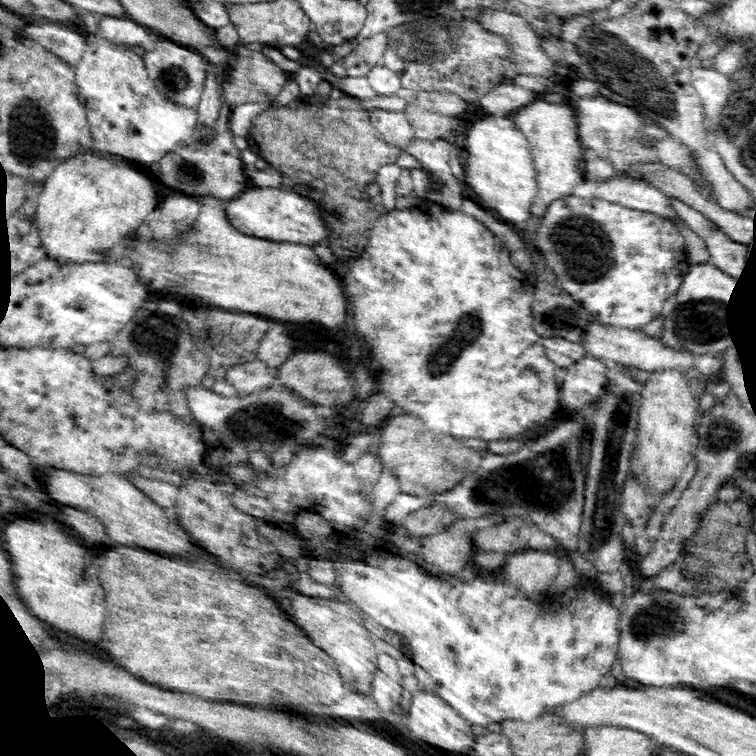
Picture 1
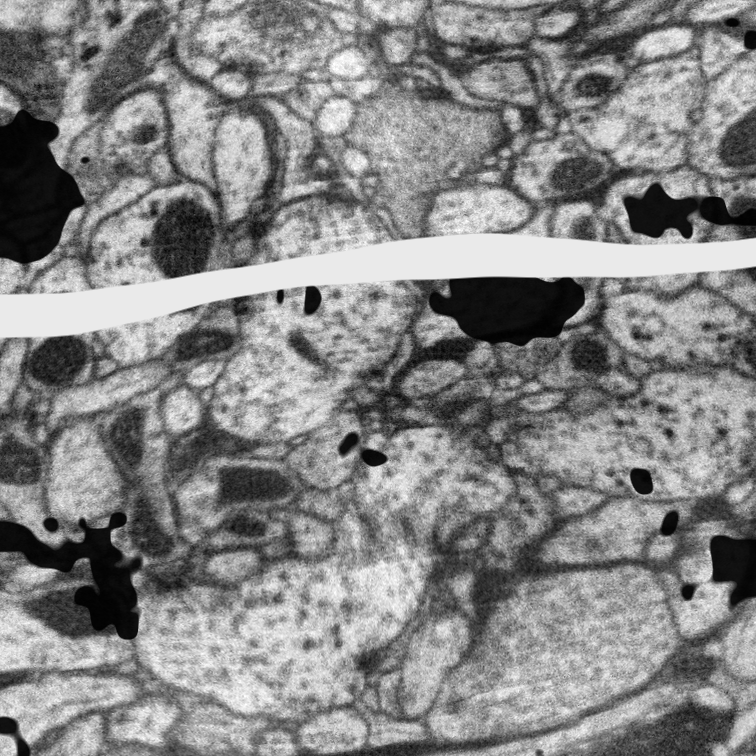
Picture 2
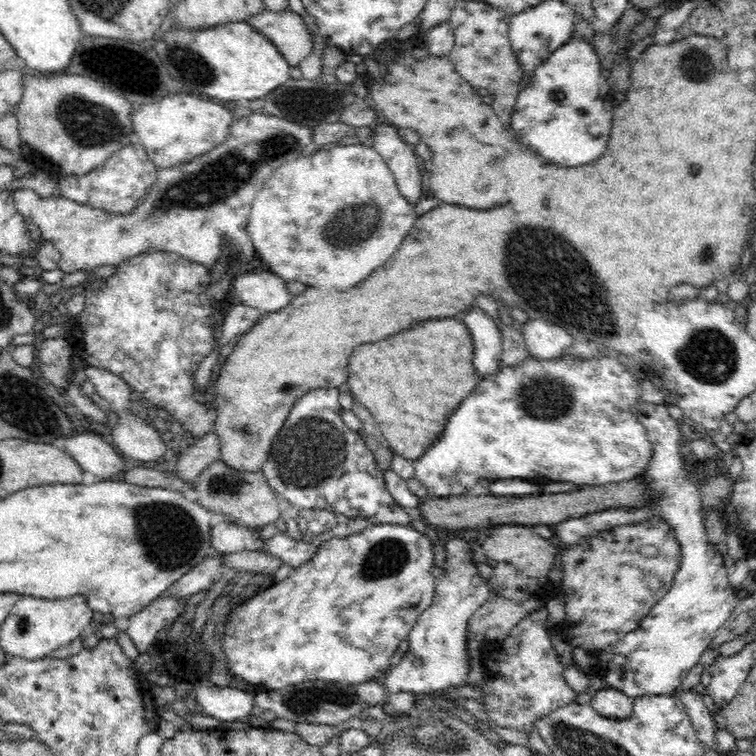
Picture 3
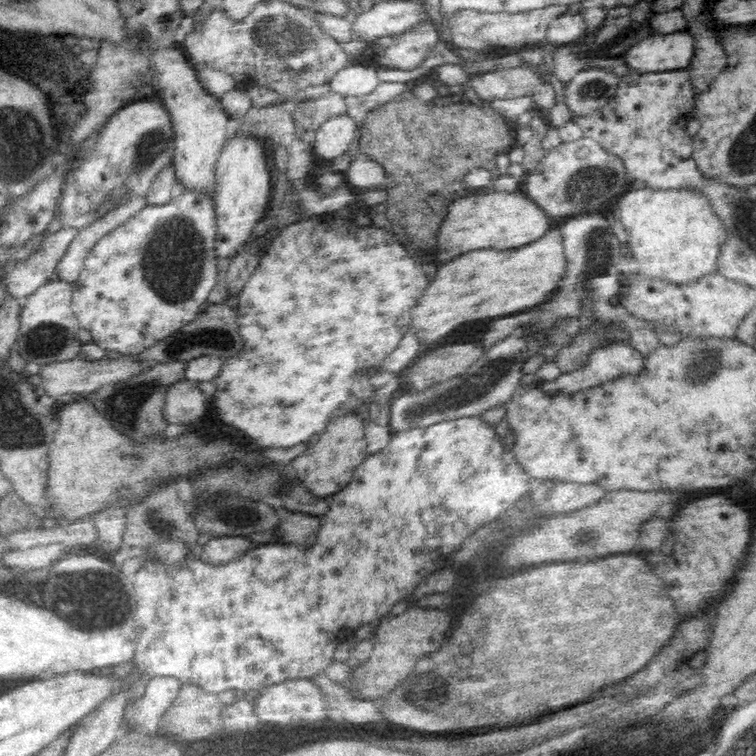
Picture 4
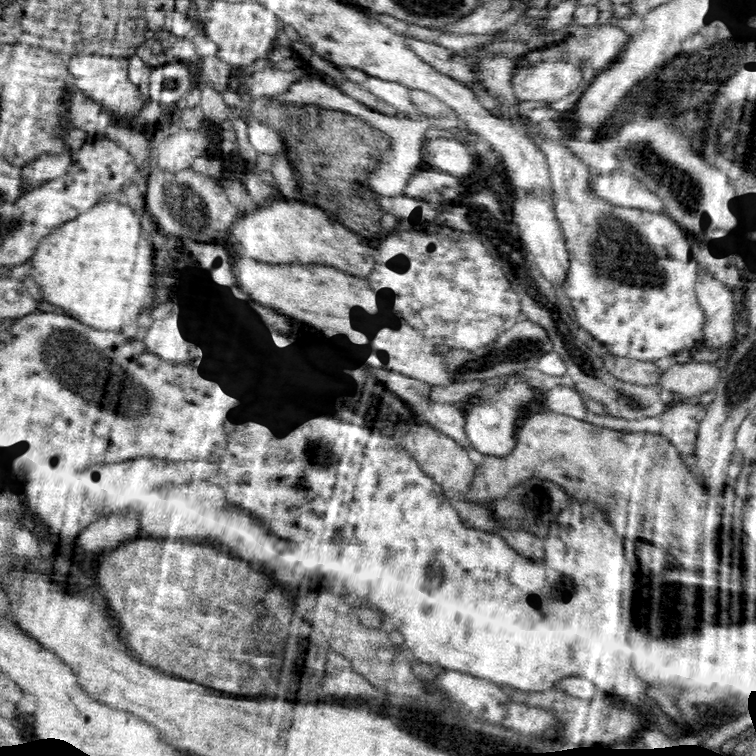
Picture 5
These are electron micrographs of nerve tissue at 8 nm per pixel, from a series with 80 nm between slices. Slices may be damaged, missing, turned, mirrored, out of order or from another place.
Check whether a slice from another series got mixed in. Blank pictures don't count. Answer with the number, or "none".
3

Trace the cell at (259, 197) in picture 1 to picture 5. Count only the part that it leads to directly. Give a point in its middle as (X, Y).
(297, 232)

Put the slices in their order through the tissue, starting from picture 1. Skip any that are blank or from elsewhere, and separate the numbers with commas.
1, 2, 4, 5

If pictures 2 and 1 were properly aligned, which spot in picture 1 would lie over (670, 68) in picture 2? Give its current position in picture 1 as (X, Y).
(114, 56)

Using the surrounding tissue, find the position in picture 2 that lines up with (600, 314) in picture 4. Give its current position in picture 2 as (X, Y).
(584, 333)

